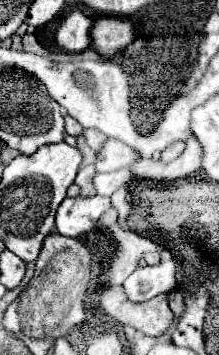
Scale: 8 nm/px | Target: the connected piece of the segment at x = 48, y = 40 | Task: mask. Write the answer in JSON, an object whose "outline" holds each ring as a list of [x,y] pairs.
{"outline":[[[59,19],[53,21],[53,23],[49,23],[49,25],[43,27],[43,29],[35,29],[35,35],[37,35],[39,43],[41,43],[45,49],[49,49],[49,51],[63,51],[63,49],[55,43],[55,27],[57,27],[57,23],[59,23]]]}

